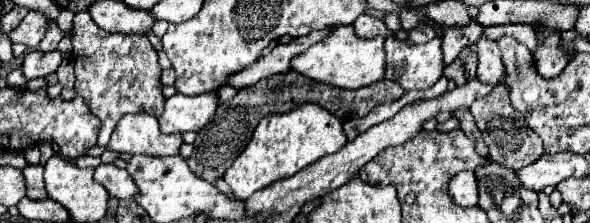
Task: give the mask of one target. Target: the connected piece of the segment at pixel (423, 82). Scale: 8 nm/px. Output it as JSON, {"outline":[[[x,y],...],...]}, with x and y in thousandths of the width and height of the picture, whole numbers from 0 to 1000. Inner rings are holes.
{"outline":[[[669,166],[653,175],[656,327],[653,354],[676,372],[686,408],[727,399],[751,318],[747,184],[737,166],[720,202],[690,202]]]}

